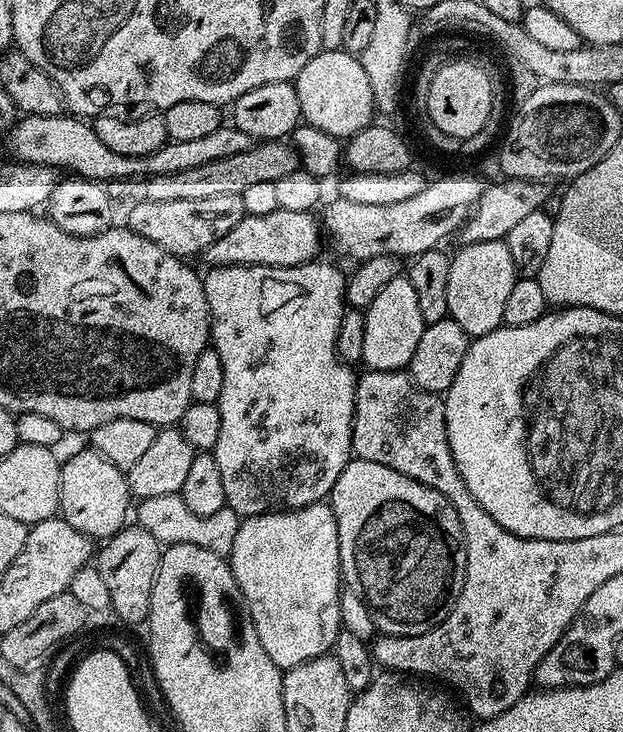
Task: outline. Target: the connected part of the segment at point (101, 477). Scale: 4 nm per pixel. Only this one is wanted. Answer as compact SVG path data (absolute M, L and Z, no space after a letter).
M87 450L88 452L76 452L72 457L67 461L66 459L61 463L60 466L60 510L59 515L63 517L63 520L66 523L69 523L70 526L74 528L76 531L80 531L84 536L91 538L96 542L104 542L108 540L109 537L115 535L117 531L121 528L125 527L126 521L128 519L127 516L130 516L130 508L128 512L128 500L130 501L130 493L128 491L128 477L125 473L120 471L118 466L114 466L111 462L106 459L102 454L98 454L94 450Z

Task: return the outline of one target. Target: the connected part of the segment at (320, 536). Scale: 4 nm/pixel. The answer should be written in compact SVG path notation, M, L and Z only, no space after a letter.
M328 502L311 504L305 508L277 510L261 516L241 519L236 526L234 546L230 553L232 573L238 582L248 613L252 615L262 650L270 654L270 662L281 670L298 666L307 660L325 655L335 645L340 627L340 551L338 550L338 522Z

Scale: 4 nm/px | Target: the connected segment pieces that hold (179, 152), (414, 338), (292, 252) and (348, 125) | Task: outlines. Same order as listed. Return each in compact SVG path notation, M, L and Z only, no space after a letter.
M59 114L57 116L29 116L21 115L12 126L12 131L6 137L8 148L13 152L17 161L25 164L44 164L48 168L63 170L69 168L69 173L82 176L86 180L98 180L111 182L113 180L131 181L133 178L147 178L149 176L165 176L182 170L194 170L194 166L206 166L206 162L218 162L220 158L230 158L230 154L242 154L242 150L250 150L253 140L250 134L231 126L221 126L211 134L205 134L203 138L193 138L190 142L178 142L173 144L165 142L161 148L154 150L145 156L127 156L118 154L98 138L95 127L87 119L75 114Z
M407 275L394 277L382 290L378 290L378 298L363 309L366 334L362 334L362 361L374 372L399 372L407 369L414 358L414 350L418 346L418 338L422 338L426 327L422 318L422 310L418 306L418 298L414 294L414 286L410 286Z
M274 210L274 214L247 214L233 226L218 242L206 246L202 253L202 260L208 263L209 269L235 264L249 264L250 266L270 266L271 268L298 268L308 266L320 252L320 236L322 240L322 224L315 220L312 212L298 210Z
M320 51L296 76L294 81L303 123L313 124L326 134L347 138L373 123L376 103L370 90L370 78L362 70L359 59L346 51Z

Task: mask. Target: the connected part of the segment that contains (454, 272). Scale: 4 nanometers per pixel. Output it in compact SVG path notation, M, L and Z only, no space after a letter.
M504 240L474 242L457 249L452 256L450 282L446 282L448 316L466 330L469 338L485 336L504 324L506 301L518 279L514 258L510 258L510 250Z

